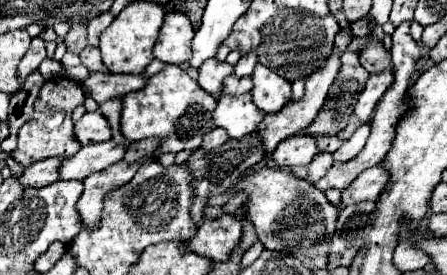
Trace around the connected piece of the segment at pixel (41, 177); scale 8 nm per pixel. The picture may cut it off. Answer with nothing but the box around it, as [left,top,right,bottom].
[18,159,64,187]

